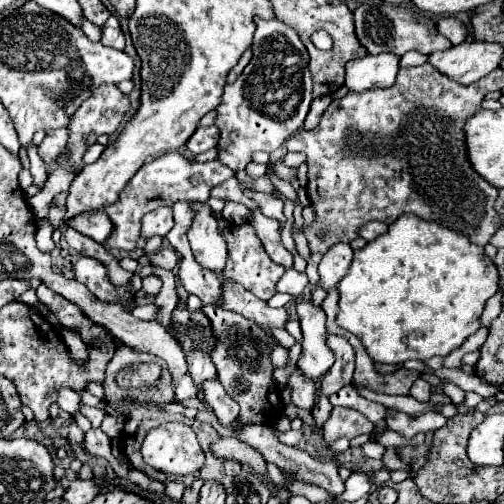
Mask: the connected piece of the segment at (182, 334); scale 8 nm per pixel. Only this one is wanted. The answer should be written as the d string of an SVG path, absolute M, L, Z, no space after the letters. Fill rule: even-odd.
M185 302L173 310L171 326L167 330L181 344L181 350L185 354L189 354L193 350L203 350L203 352L211 354L217 344L213 330L211 330L211 322L205 316L205 312L203 310L191 312ZM207 332L209 332L209 336L207 336Z

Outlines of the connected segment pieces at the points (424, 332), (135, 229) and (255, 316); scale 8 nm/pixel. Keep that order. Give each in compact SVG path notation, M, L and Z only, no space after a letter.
M403 214L397 222L393 222L389 226L389 230L385 234L381 234L379 238L367 242L365 248L357 250L353 254L353 262L345 274L345 278L339 282L339 314L337 314L337 326L349 330L351 334L355 334L361 344L365 346L367 354L373 358L373 362L385 362L385 364L403 364L405 360L423 360L427 362L429 358L433 356L447 356L451 350L459 348L463 344L463 340L477 332L479 326L481 326L481 314L483 314L483 308L485 308L485 302L497 292L499 288L499 274L497 274L497 268L495 264L491 262L491 258L483 252L481 246L477 244L471 244L463 234L455 232L455 230L449 230L441 224L431 224L431 222L425 222L417 216L411 216L411 214Z
M169 152L169 154L163 154L163 156L155 158L149 164L143 164L139 168L139 172L131 178L129 188L123 190L121 202L105 208L107 216L115 224L115 230L113 230L115 234L109 238L107 246L111 250L125 250L125 252L131 252L131 250L137 248L137 240L141 236L141 218L145 216L145 212L151 210L147 206L151 200L157 200L159 206L171 206L177 200L207 202L211 190L215 186L223 184L231 176L233 176L233 170L229 170L218 159L210 162L193 162L193 160L185 158L179 152Z
M225 286L225 300L221 302L221 308L237 312L251 322L257 322L263 330L275 330L285 328L287 324L287 310L285 308L271 308L265 300L259 300L257 296L251 296L243 286Z

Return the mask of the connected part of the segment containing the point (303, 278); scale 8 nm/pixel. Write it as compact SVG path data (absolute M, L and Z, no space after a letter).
M293 267L286 269L285 273L276 286L277 292L287 293L293 298L298 298L303 294L309 281L305 273L299 273Z

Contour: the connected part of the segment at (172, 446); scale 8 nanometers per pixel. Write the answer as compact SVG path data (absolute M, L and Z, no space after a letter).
M167 422L149 430L141 454L153 468L173 474L197 472L205 462L193 428L181 422Z

